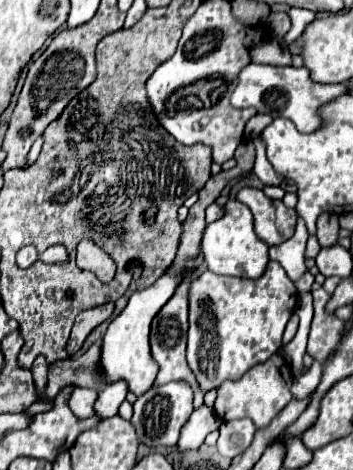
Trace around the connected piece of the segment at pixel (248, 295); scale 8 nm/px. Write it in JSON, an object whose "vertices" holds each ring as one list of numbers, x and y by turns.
{"vertices":[[270,260,262,278,244,280,204,270,189,288,186,358,200,388,208,392,224,380,238,380,252,366,266,362,282,346,286,322,296,310,298,290,280,262]]}

